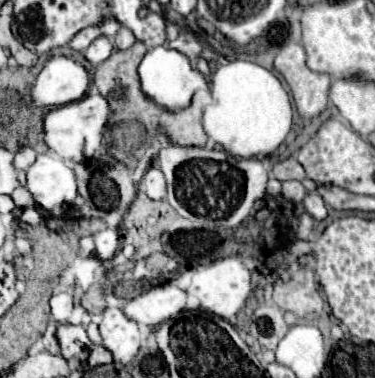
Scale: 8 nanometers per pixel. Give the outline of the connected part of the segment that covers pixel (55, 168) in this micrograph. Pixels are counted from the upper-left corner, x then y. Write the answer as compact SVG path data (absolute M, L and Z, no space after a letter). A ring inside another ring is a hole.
M53 153L37 155L37 161L27 169L25 187L45 211L61 209L77 197L77 183L71 165Z

